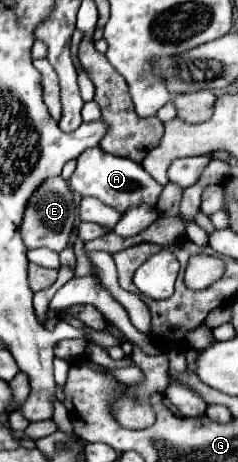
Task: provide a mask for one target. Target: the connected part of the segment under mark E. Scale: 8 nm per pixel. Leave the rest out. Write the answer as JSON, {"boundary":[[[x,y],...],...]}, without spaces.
{"boundary":[[[57,175],[57,177],[49,177],[45,179],[31,195],[25,213],[23,213],[23,221],[21,221],[21,237],[27,249],[37,249],[37,247],[47,247],[53,251],[63,251],[67,247],[67,239],[69,233],[73,231],[77,221],[77,203],[75,203],[75,193],[71,191],[71,187],[67,185],[67,181]]]}

